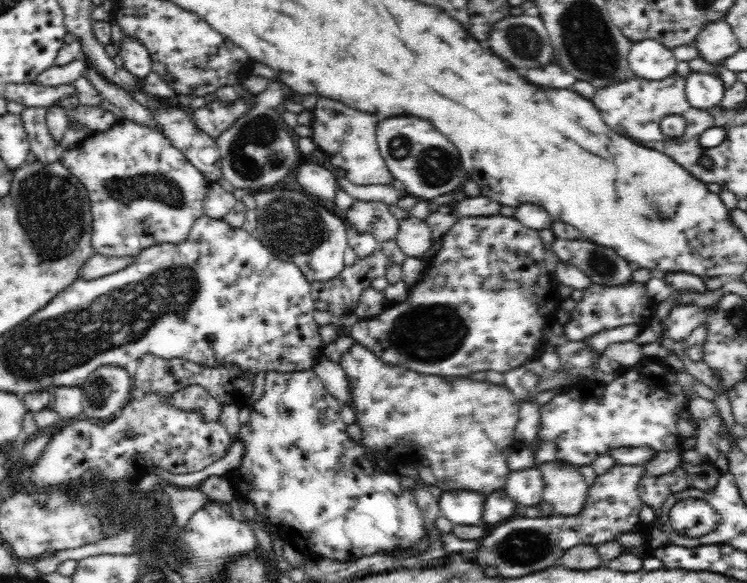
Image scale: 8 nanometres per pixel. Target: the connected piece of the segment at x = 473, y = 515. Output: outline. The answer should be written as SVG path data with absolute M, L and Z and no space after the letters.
M474 490L442 492L440 510L442 510L442 516L446 516L452 524L486 528L486 524L482 520L486 498L488 498L488 494L474 492Z

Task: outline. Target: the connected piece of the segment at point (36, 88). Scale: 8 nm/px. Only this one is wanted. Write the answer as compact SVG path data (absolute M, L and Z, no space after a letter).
M8 84L2 92L4 100L8 102L20 102L26 108L38 108L44 106L48 108L52 102L56 104L60 98L68 96L68 94L76 94L74 86L42 86L42 84Z

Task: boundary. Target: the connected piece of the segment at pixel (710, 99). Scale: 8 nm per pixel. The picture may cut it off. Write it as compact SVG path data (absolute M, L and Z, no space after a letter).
M690 74L686 80L686 98L688 104L696 110L708 112L720 104L724 98L724 80L710 74Z

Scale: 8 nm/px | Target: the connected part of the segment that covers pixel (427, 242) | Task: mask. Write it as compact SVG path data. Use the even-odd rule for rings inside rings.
M410 216L408 220L400 220L400 232L396 242L402 248L402 252L408 254L408 258L422 258L434 244L432 228L426 220Z

